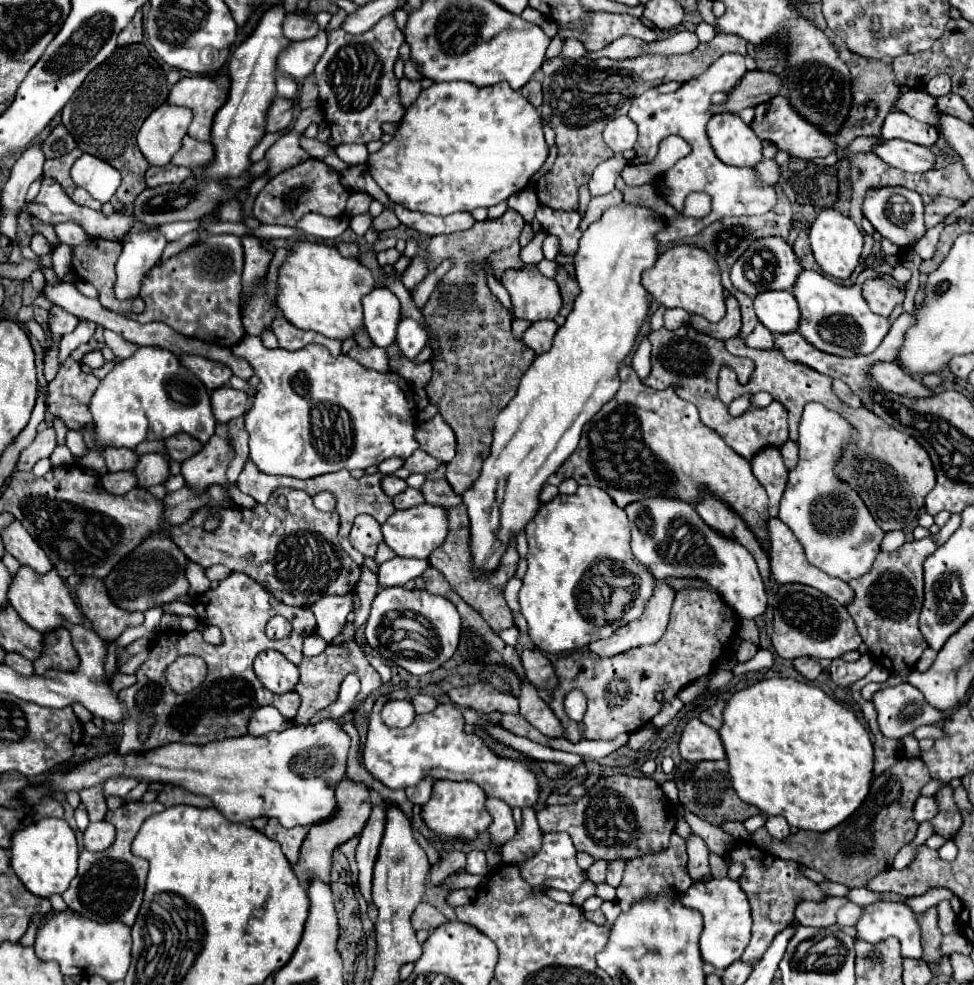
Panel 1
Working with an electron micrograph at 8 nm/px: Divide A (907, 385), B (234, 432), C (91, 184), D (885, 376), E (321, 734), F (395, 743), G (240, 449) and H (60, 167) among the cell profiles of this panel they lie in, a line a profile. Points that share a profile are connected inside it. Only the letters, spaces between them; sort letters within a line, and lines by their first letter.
A D
B G
C
E
F
H

